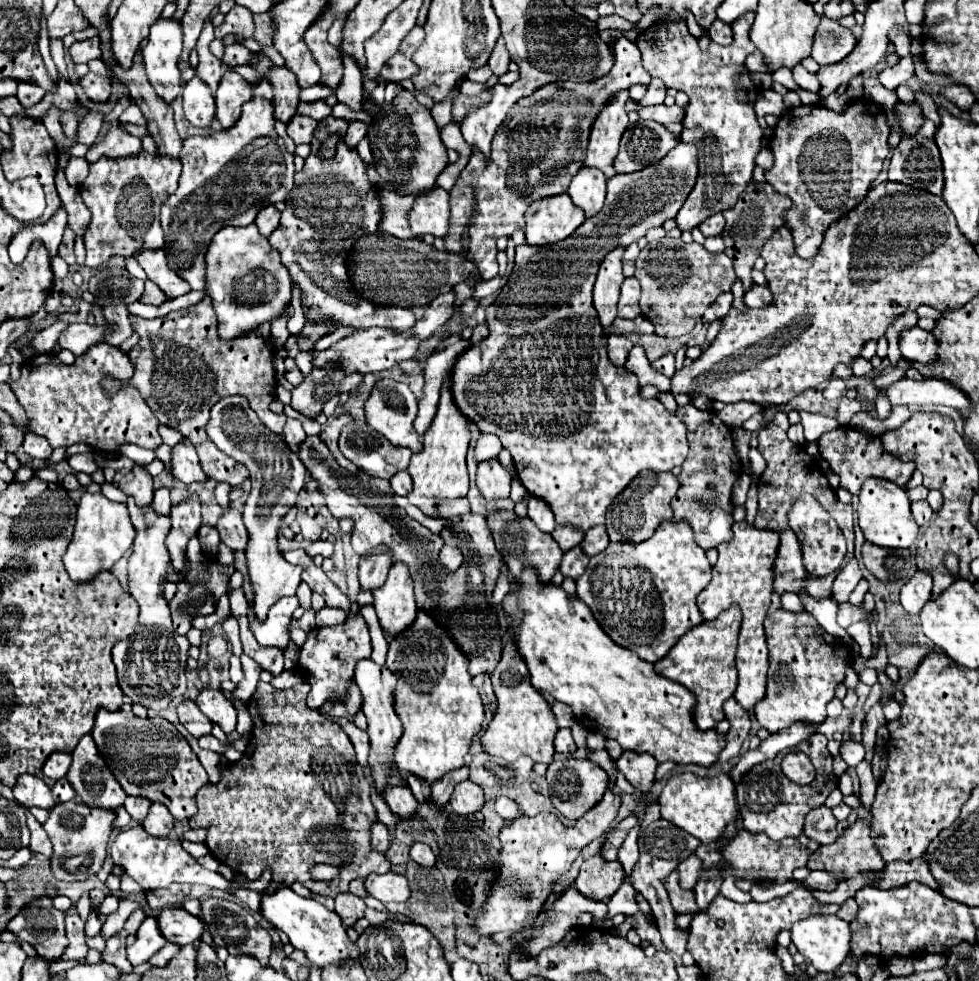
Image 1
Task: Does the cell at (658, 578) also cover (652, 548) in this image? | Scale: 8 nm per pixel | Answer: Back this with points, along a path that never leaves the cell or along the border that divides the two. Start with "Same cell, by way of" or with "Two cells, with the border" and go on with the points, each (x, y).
Same cell, by way of (654, 563)

